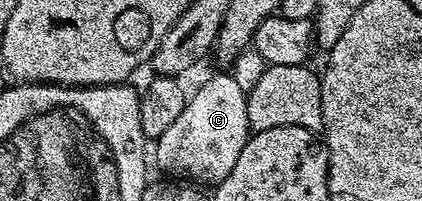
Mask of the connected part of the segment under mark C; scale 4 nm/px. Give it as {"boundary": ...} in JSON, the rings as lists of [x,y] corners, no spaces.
{"boundary":[[[232,74],[212,76],[187,98],[183,112],[155,140],[154,161],[162,161],[172,171],[205,179],[210,185],[221,183],[251,134],[246,96]]]}

